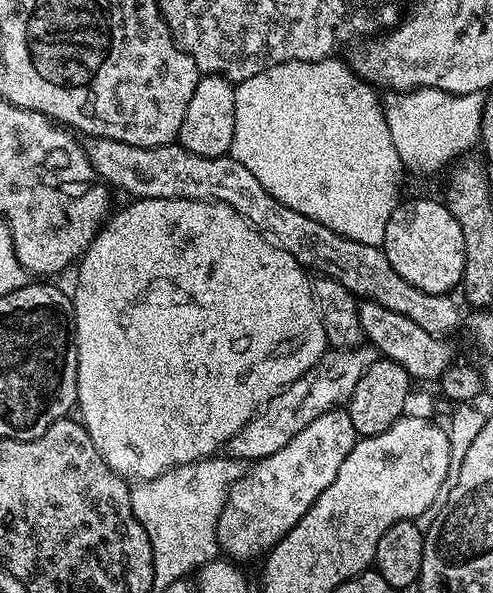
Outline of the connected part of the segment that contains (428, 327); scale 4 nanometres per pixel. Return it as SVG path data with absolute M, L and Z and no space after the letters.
M91 139L86 148L93 169L112 188L120 187L135 199L214 199L217 203L229 205L237 209L237 213L244 215L268 239L289 252L302 267L311 269L315 263L320 276L341 281L341 285L345 285L345 289L349 289L357 297L366 297L372 303L385 305L385 309L393 309L393 313L409 317L413 325L421 325L425 333L433 333L437 337L450 336L450 331L459 327L459 307L451 300L450 294L434 295L425 293L425 289L417 289L417 285L409 285L409 281L405 281L405 277L401 277L401 273L397 273L397 269L389 265L389 257L383 252L382 246L374 247L361 245L361 241L349 241L349 237L341 237L341 233L333 233L333 229L321 225L321 221L313 221L313 217L305 217L305 213L297 213L297 209L281 205L281 201L270 195L265 185L261 185L261 181L257 181L257 177L253 177L253 173L249 173L249 169L245 169L241 161L232 159L230 154L221 157L197 157L197 153L189 153L178 145L138 147L112 139Z

